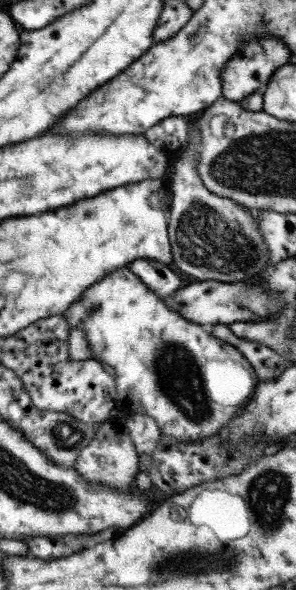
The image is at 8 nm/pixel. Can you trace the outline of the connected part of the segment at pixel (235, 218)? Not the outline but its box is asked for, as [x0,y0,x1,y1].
[167,128,268,281]

